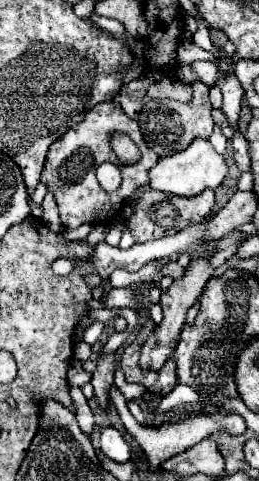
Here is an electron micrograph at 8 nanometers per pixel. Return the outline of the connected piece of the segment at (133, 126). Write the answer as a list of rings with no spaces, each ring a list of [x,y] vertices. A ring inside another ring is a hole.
[[[103,101],[103,103],[95,105],[75,129],[69,129],[61,139],[57,139],[49,147],[45,167],[41,173],[41,183],[47,185],[49,193],[53,193],[57,207],[59,207],[59,217],[61,217],[61,223],[65,229],[77,229],[83,223],[107,225],[109,221],[113,221],[117,217],[119,209],[125,205],[125,199],[129,199],[139,187],[149,185],[149,169],[157,163],[157,159],[159,159],[159,155],[147,147],[147,143],[139,131],[139,123],[129,119],[121,111],[119,103]],[[113,131],[127,131],[131,135],[131,139],[141,149],[139,163],[129,167],[129,165],[121,165],[117,161],[115,153],[109,147],[109,137]],[[103,161],[115,161],[115,165],[121,169],[121,175],[123,175],[121,187],[113,193],[103,191],[99,181],[95,179],[95,169]]]

